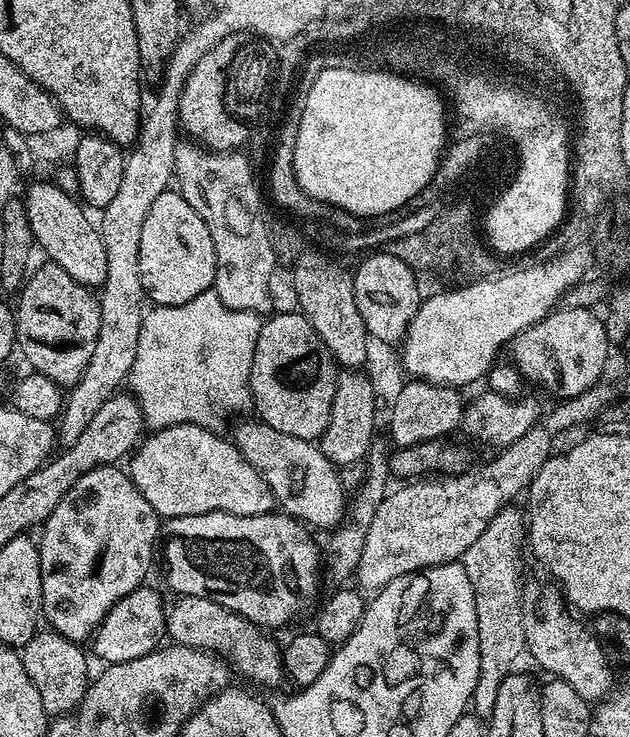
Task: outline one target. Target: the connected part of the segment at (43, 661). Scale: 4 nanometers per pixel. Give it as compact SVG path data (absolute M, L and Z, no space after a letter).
M40 630L26 646L19 649L22 666L26 666L26 674L30 674L30 682L38 689L42 697L42 706L46 706L49 717L64 718L75 713L80 707L90 683L88 676L88 660L79 643L67 640L62 634L51 630Z

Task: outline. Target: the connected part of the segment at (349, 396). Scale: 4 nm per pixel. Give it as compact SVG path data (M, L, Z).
M344 370L337 375L334 406L330 408L330 422L318 441L322 454L337 466L365 459L376 432L378 401L369 373L364 370Z

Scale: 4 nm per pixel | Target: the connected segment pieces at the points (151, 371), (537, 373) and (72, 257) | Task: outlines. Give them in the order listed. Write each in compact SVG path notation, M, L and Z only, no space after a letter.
M214 290L190 298L178 306L152 306L145 311L138 334L138 346L132 369L128 371L127 387L140 403L144 423L159 430L175 424L197 424L215 429L219 420L253 407L252 363L262 320L255 312L234 310L224 305Z
M557 307L555 310L544 316L538 323L524 328L510 342L512 348L511 363L520 372L525 381L537 384L545 388L554 398L567 398L581 395L584 391L590 390L596 384L601 383L600 374L604 370L604 363L608 360L610 345L607 340L604 321L591 308L565 308Z
M55 182L32 184L22 197L33 236L43 248L45 257L51 263L62 266L70 278L87 288L103 288L106 282L106 246L100 237L99 227L88 221L85 205L73 193L63 192Z

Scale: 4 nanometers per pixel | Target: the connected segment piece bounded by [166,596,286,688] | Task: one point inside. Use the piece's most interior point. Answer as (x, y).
(196, 622)

